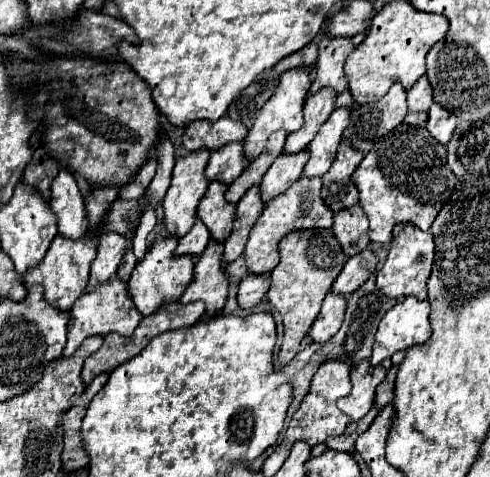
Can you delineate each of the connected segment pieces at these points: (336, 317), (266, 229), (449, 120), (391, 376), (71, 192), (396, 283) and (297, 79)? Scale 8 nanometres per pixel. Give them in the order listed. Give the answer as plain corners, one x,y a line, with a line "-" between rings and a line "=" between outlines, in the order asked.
328,293
322,303
320,315
310,327
310,333
308,333
310,339
314,343
326,343
332,335
336,335
344,321
344,311
346,311
346,297
=
300,177
286,193
278,195
276,199
272,199
266,207
264,213
260,215
260,219
256,221
256,225
252,227
250,239
246,243
244,255
246,255
246,265
250,273
270,273
278,261
278,243
284,235
288,235
290,231
296,229
328,229
332,225
332,209
328,209
328,205
324,205
324,199
320,197
322,193
322,179
320,177
=
434,103
434,105
428,109
428,123
426,123
426,127
428,127
428,131
430,131
442,145
448,145
456,123
458,123
456,115
448,113
444,107
440,107
440,105
=
392,365
392,369
388,371
384,383
378,387
376,391
376,407
386,407
388,403
394,401
394,381
396,381
396,373
398,373
398,367
=
60,169
52,181
50,205
58,217
58,231
68,239
80,239
88,231
88,211
84,197
68,169
=
400,223
394,227
394,239
390,243
388,259
384,267
376,275
376,285
378,289
394,299
414,295
418,299
426,299
426,283
430,277
434,261
434,237
430,231
420,231
412,223
=
298,67
298,69
290,69
286,71
284,75
280,75
280,83
278,83
278,89
276,93
272,95
272,99
268,99
264,103
264,107
258,111
256,115
256,121
254,121
254,127
248,131
248,137
244,141
244,155
248,161
254,161
266,147
266,141
272,133
284,129
288,133
292,131
298,131
302,127
302,107
304,107
304,101
308,97
308,91
310,91
310,85
312,85
312,79
310,79
310,73
312,73
312,67

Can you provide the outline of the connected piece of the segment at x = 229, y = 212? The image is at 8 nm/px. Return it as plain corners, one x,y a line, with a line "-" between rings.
212,181
198,205
198,219
204,221
204,225
212,231
212,239
218,243
222,243
230,235
236,219
236,203
226,201
226,191
228,185
224,185
222,181

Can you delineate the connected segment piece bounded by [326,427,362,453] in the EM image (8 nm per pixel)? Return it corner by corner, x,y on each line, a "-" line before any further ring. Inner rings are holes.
350,427
344,435
340,435
340,437
330,437
330,439
326,441
326,445
328,445
328,449
354,453
354,441
356,441
356,437
358,437
360,433
362,433
360,427

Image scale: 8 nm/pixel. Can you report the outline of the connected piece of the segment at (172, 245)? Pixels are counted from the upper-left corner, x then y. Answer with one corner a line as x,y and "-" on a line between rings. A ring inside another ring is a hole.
156,235
156,239
152,241
148,253
144,255
142,261
136,263
128,287
130,287
130,295
132,301
136,303
136,309
142,315
152,315
154,309
158,309
160,305
180,299
182,293
186,291
192,275
194,275
194,263
196,257
188,257
188,255
176,255
176,245
178,239
174,235

